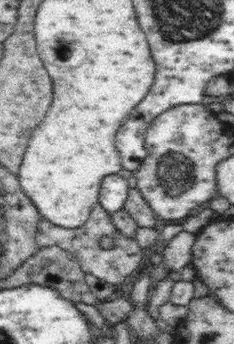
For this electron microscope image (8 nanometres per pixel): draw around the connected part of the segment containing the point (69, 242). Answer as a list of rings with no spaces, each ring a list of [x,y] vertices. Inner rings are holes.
[[[99,203],[92,207],[88,220],[81,227],[64,228],[42,218],[37,230],[35,240],[38,248],[58,246],[62,250],[71,252],[80,264],[82,272],[92,274],[110,284],[122,284],[124,278],[130,276],[138,268],[140,262],[144,261],[141,246],[135,239],[122,236],[122,233],[112,223],[110,212],[104,210]],[[103,236],[113,238],[114,246],[111,249],[104,249],[100,246],[100,238]]]

